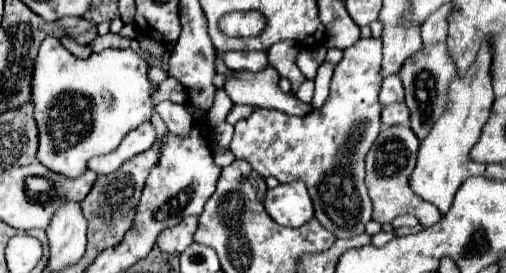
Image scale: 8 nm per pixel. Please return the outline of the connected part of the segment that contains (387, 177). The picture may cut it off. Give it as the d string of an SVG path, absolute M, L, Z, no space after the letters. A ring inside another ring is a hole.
M392 125L390 129L380 129L378 139L366 153L366 187L374 203L372 219L376 219L378 223L392 223L394 217L404 213L416 215L424 227L432 227L440 221L440 211L432 203L416 197L416 193L412 193L412 189L408 187L408 177L416 165L416 151L416 133L412 133L408 125Z

